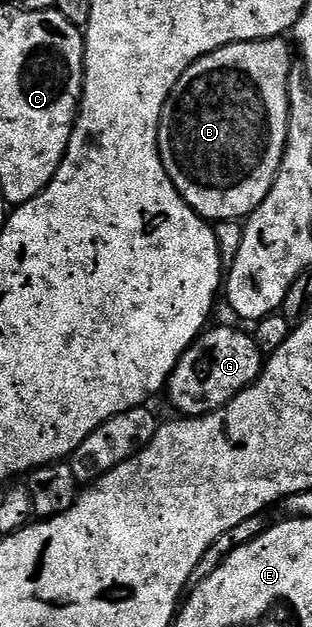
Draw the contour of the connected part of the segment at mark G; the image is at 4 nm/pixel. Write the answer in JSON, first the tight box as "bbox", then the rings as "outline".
{"bbox":[167,326,263,418],"outline":[[[215,326],[206,329],[193,341],[171,372],[167,395],[178,415],[200,418],[202,414],[215,412],[261,375],[263,355],[252,333],[245,331],[244,334],[233,326]]]}

